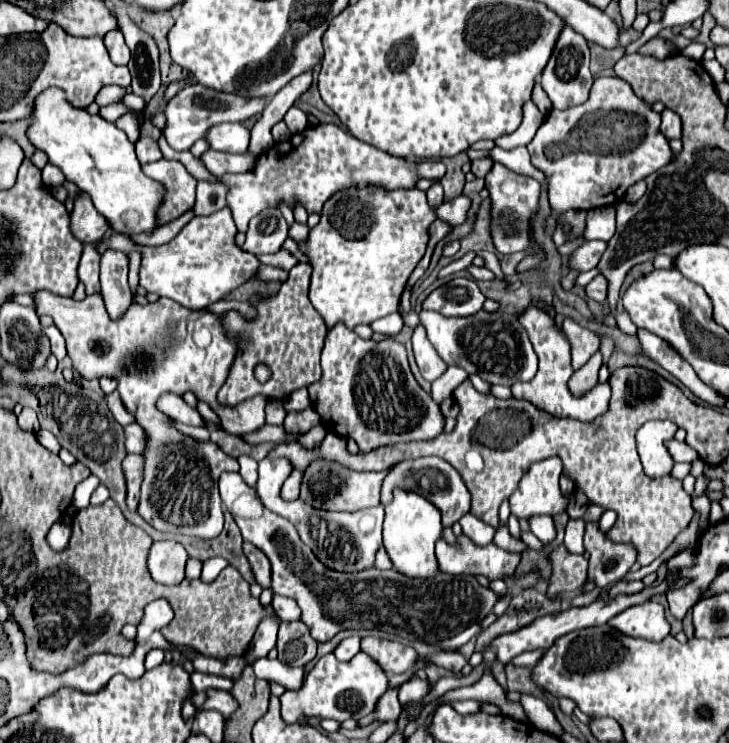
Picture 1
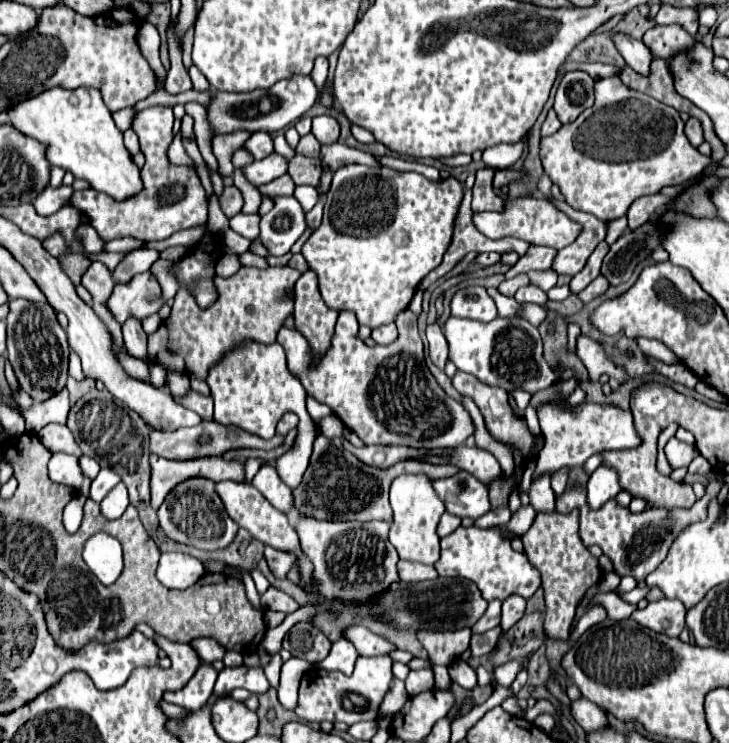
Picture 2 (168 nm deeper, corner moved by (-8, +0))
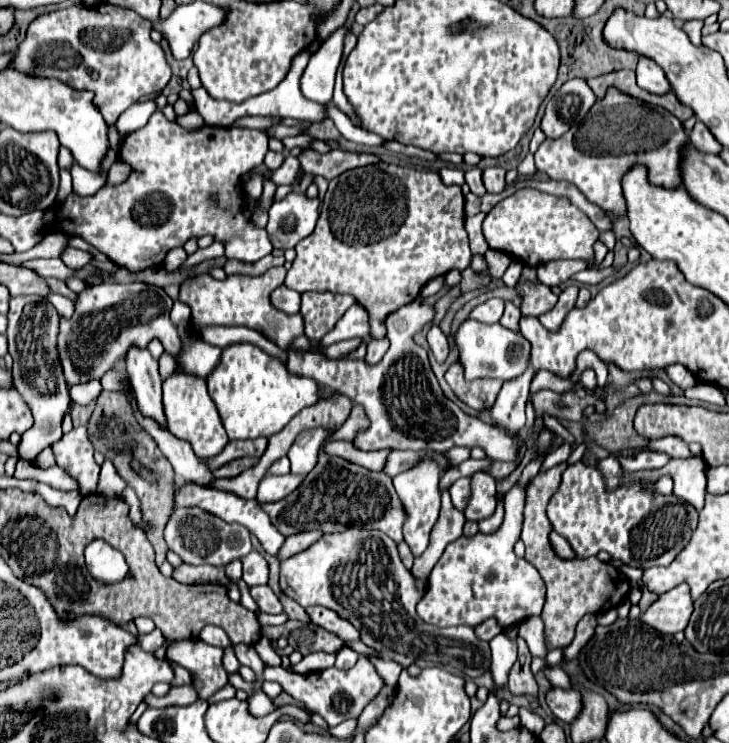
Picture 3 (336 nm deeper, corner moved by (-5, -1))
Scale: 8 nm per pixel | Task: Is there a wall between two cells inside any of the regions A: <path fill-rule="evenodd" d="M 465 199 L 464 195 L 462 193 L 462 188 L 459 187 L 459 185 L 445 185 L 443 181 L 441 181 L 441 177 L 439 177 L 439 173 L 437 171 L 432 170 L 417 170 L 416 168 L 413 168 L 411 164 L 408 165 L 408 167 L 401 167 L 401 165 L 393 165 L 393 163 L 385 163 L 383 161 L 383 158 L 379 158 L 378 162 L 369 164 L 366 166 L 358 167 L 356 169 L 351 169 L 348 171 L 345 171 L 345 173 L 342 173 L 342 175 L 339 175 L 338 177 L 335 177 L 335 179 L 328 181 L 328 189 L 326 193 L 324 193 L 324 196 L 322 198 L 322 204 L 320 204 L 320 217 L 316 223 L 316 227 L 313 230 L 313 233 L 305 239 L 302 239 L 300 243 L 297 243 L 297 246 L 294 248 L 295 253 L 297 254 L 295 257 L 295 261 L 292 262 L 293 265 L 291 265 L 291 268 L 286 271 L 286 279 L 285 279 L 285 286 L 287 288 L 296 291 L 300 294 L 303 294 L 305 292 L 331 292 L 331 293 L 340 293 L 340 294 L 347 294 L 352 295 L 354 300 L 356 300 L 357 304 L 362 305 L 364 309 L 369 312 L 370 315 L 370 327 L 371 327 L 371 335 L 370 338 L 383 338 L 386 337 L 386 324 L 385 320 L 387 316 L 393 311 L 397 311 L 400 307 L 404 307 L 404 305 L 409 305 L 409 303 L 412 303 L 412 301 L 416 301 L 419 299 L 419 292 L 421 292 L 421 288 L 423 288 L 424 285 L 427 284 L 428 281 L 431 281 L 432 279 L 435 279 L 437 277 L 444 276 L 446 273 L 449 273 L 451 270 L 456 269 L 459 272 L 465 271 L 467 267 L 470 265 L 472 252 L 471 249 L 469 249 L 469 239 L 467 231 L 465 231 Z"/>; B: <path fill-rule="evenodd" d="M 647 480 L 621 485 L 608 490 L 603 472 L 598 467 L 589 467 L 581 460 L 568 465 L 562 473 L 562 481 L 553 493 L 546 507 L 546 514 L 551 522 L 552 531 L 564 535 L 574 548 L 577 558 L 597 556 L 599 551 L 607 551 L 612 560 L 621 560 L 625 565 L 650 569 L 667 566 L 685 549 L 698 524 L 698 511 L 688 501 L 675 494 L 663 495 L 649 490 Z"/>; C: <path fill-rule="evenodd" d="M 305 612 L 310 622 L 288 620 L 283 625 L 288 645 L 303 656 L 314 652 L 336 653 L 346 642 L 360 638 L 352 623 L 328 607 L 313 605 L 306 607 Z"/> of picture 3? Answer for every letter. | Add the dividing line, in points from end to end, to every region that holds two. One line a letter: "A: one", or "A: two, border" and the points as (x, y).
A: one
B: one
C: two, border (310, 622), (330, 632), (334, 632), (346, 641)

